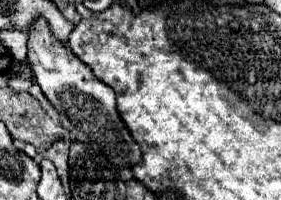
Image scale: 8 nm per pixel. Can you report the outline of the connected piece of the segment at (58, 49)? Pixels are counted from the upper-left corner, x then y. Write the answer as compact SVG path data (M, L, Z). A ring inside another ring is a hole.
M38 16L28 28L28 62L42 92L52 102L56 112L60 112L60 124L70 132L72 140L86 142L88 146L94 146L94 150L98 150L100 144L102 154L110 154L116 166L134 166L140 162L140 146L134 142L116 112L114 90L94 78L90 66L80 62L72 50L52 34L50 24L42 16Z

